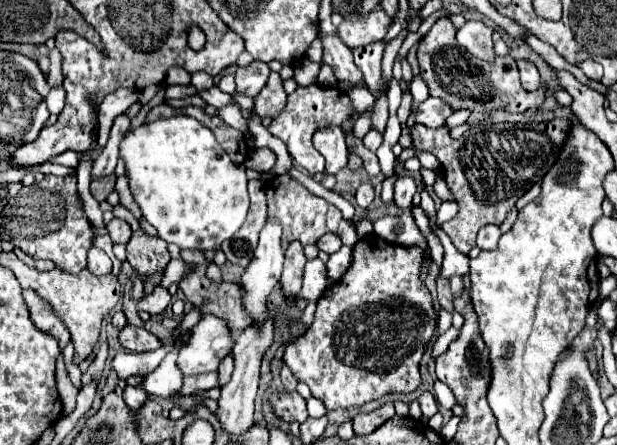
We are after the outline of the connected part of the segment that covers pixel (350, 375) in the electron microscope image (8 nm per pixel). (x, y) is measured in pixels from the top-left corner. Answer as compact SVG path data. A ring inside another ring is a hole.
M367 234L353 246L349 270L317 300L315 322L303 338L297 338L285 350L285 364L305 382L315 398L321 398L327 410L359 408L385 394L407 394L421 384L419 362L437 326L437 314L427 286L421 282L423 250L419 246L391 244L377 234Z

